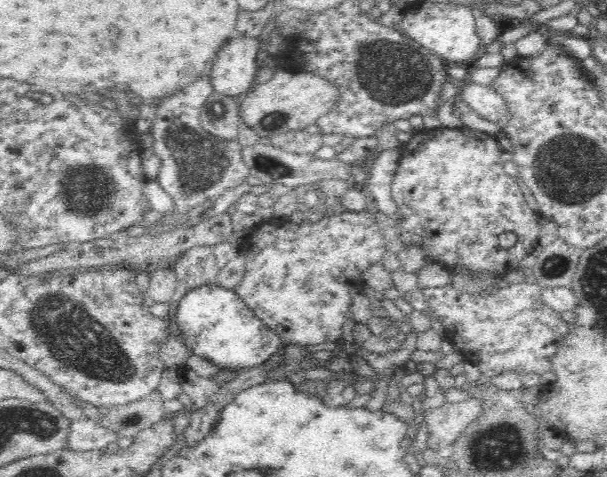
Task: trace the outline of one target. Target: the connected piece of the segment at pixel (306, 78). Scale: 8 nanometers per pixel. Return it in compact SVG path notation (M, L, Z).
M276 69L272 78L264 83L256 83L239 99L240 122L246 123L261 139L270 138L273 134L286 131L303 131L306 126L315 124L322 115L328 114L340 98L340 89L332 81L310 72L294 72Z

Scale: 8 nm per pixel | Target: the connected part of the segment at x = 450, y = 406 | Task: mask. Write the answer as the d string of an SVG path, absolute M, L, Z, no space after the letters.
M470 395L468 400L445 403L426 411L424 422L428 426L429 448L437 452L451 446L483 413L481 398L474 395Z

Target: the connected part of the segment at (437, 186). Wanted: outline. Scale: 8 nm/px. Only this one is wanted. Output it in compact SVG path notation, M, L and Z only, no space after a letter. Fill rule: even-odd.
M466 126L432 130L421 128L400 146L400 153L400 164L390 186L390 194L398 204L396 225L402 227L401 234L394 236L401 239L404 247L415 244L424 247L429 262L442 263L454 273L468 269L502 277L517 270L518 264L532 254L539 244L541 216L528 206L514 177L504 171L507 157L505 142L490 133ZM504 232L517 235L517 241L511 248L498 245L498 236Z

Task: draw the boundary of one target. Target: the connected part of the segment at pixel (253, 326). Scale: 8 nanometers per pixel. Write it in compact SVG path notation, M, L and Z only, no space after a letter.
M216 282L188 290L188 294L185 294L178 304L176 324L180 328L178 332L182 332L184 342L189 349L192 348L193 354L201 356L221 370L254 368L270 360L283 347L282 339L278 336L278 333L264 324L264 321L261 321L244 303L240 295L236 294L233 289L226 289Z

